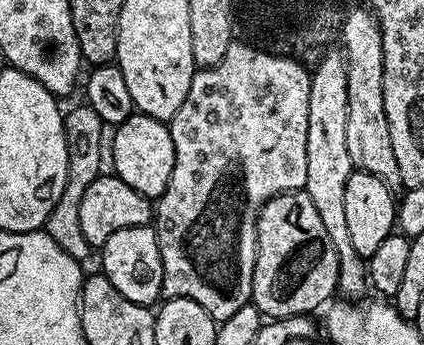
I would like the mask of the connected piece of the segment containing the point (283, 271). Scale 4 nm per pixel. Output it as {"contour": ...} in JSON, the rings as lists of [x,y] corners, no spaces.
{"contour":[[[305,189],[289,190],[265,202],[258,214],[253,305],[270,320],[296,318],[309,315],[317,306],[325,307],[335,297],[337,289],[336,244],[332,244],[332,236],[328,236]]]}

